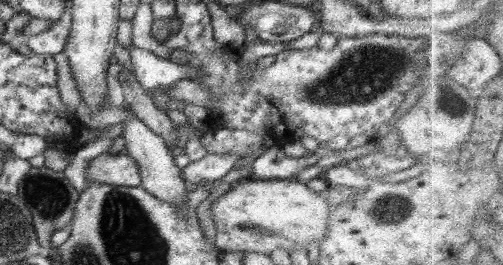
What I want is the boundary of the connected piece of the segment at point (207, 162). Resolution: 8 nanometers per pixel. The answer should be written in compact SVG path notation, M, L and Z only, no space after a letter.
M205 153L202 159L192 161L182 169L183 179L188 183L200 183L204 180L222 179L241 159L232 154Z

